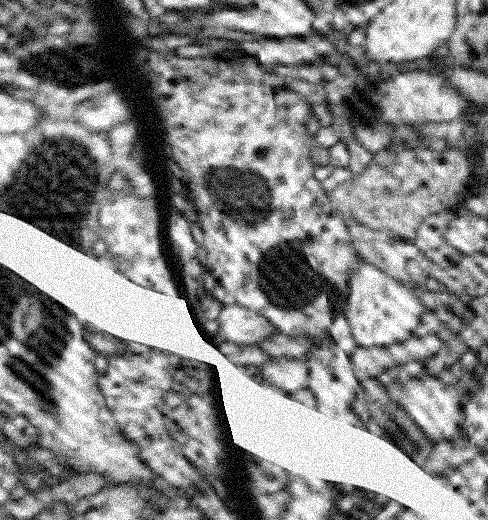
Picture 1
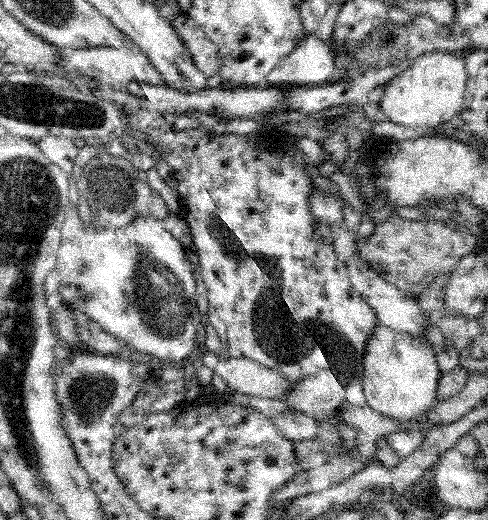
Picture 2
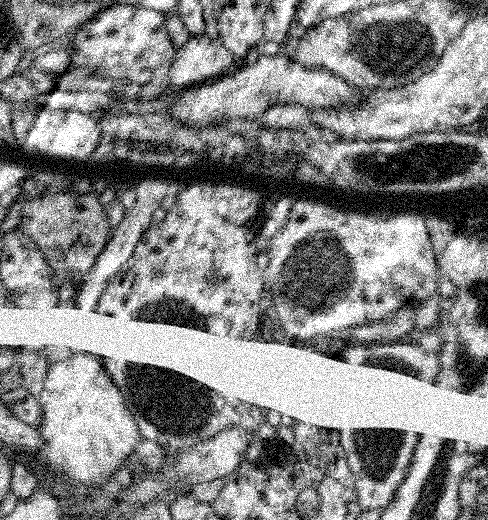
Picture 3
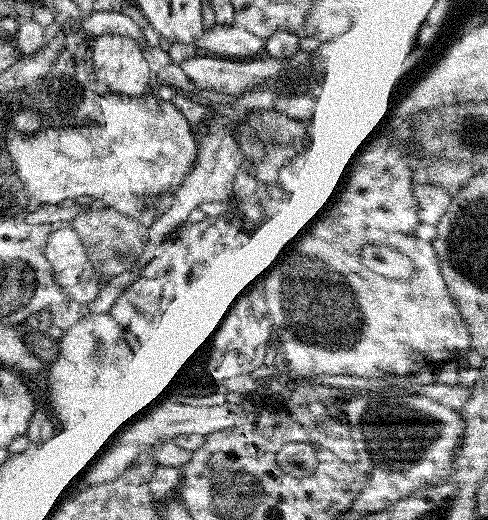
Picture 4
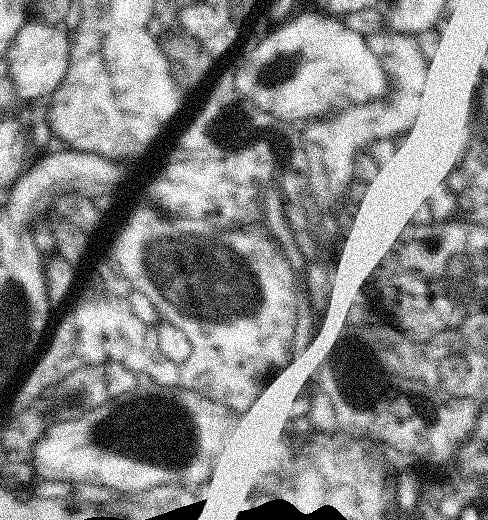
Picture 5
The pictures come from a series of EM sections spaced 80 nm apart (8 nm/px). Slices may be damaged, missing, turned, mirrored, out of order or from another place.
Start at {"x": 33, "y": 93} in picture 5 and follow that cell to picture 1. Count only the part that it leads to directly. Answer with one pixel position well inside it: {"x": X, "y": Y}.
{"x": 418, "y": 22}

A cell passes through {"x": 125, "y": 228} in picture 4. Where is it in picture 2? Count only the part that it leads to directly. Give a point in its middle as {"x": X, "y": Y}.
{"x": 408, "y": 253}

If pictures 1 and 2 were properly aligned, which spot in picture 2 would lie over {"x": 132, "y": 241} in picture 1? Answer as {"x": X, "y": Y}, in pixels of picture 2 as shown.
{"x": 90, "y": 274}

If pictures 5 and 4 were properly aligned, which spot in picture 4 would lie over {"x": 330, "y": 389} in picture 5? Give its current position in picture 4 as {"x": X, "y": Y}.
{"x": 437, "y": 404}

